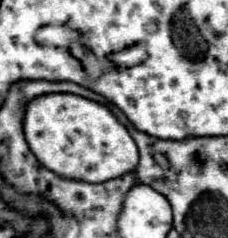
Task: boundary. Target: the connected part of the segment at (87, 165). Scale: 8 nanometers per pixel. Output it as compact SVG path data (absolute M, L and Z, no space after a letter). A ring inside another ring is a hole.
M43 94L33 98L25 108L23 132L39 162L63 178L105 182L135 170L139 162L131 134L111 110L77 94Z

